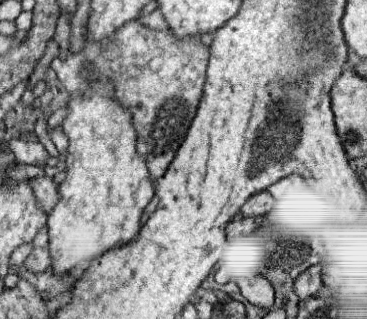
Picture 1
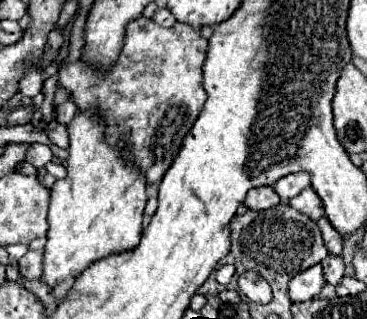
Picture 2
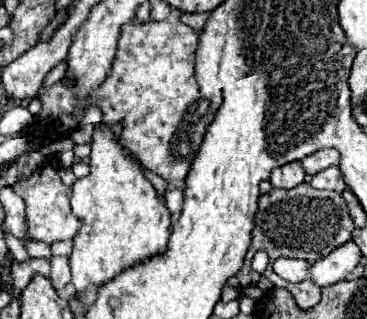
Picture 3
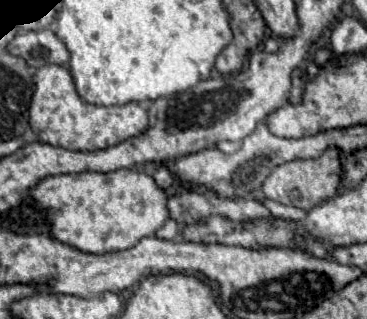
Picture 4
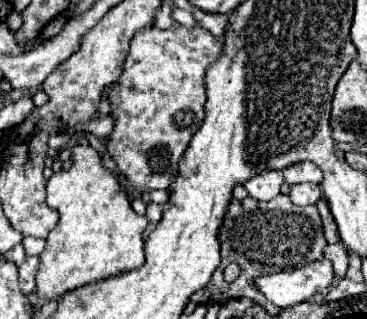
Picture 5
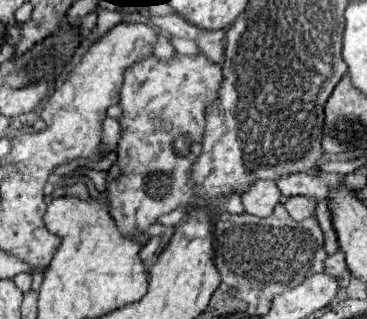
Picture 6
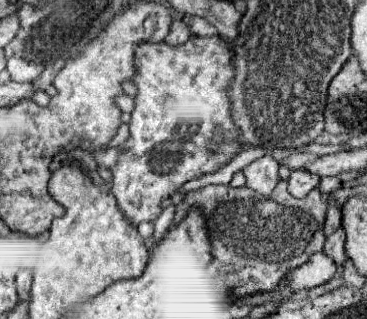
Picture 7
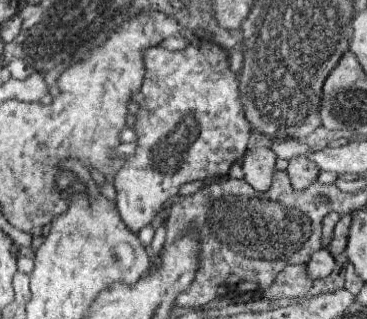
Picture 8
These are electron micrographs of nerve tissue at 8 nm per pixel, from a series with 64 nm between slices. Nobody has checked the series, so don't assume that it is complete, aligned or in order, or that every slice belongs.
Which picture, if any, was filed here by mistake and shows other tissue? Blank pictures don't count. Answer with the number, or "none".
4

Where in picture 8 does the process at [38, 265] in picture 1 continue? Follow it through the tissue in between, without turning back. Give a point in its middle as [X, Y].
[21, 282]

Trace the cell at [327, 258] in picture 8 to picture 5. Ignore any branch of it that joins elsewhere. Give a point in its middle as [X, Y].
[287, 290]

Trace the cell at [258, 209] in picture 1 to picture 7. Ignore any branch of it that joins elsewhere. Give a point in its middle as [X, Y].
[263, 175]

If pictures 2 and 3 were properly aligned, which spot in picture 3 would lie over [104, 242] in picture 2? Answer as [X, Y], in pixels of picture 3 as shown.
[132, 239]

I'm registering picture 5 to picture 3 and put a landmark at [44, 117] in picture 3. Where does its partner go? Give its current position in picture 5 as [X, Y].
[48, 111]

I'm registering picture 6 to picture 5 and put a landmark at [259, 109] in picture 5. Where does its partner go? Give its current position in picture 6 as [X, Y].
[253, 129]

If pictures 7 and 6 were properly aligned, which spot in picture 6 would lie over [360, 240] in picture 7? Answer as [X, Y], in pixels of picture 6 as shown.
[360, 255]

